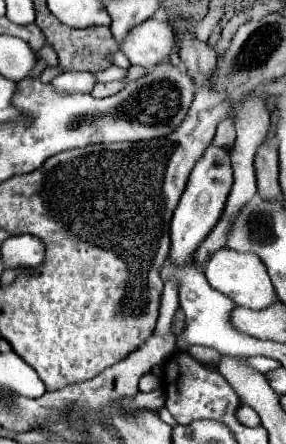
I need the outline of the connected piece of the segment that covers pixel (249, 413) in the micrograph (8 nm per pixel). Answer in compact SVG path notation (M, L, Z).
M242 405L240 409L238 409L238 421L242 423L242 425L246 425L246 427L258 427L260 425L260 417L258 417L258 413L252 409L252 407L248 407L248 405Z

